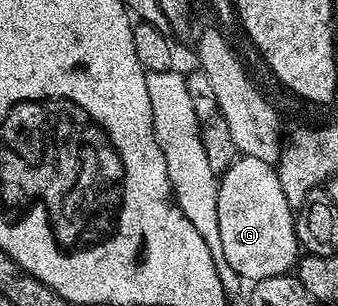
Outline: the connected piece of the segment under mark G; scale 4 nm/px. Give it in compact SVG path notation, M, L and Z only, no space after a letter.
M239 155L237 160L234 161L234 164L220 176L218 181L218 197L216 198L216 218L220 220L220 242L224 246L224 258L228 258L228 266L232 266L232 270L236 270L236 274L243 281L247 280L247 282L253 282L263 280L264 278L284 276L297 265L300 259L300 245L298 243L298 235L294 229L295 215L295 209L290 208L288 206L288 200L284 198L284 190L280 187L278 169L275 165L269 164L268 162L260 162L260 158Z

